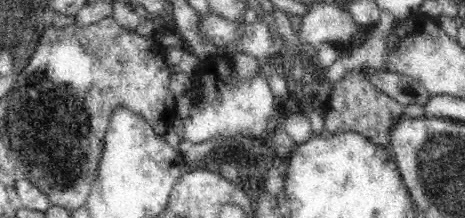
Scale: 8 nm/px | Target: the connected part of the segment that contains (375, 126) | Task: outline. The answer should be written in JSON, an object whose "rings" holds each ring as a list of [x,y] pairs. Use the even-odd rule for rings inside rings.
{"rings":[[[352,70],[332,86],[332,92],[323,109],[324,129],[328,133],[342,135],[344,132],[356,132],[377,147],[390,148],[391,127],[400,119],[398,117],[403,113],[404,106],[378,86],[372,85],[364,73]]]}

